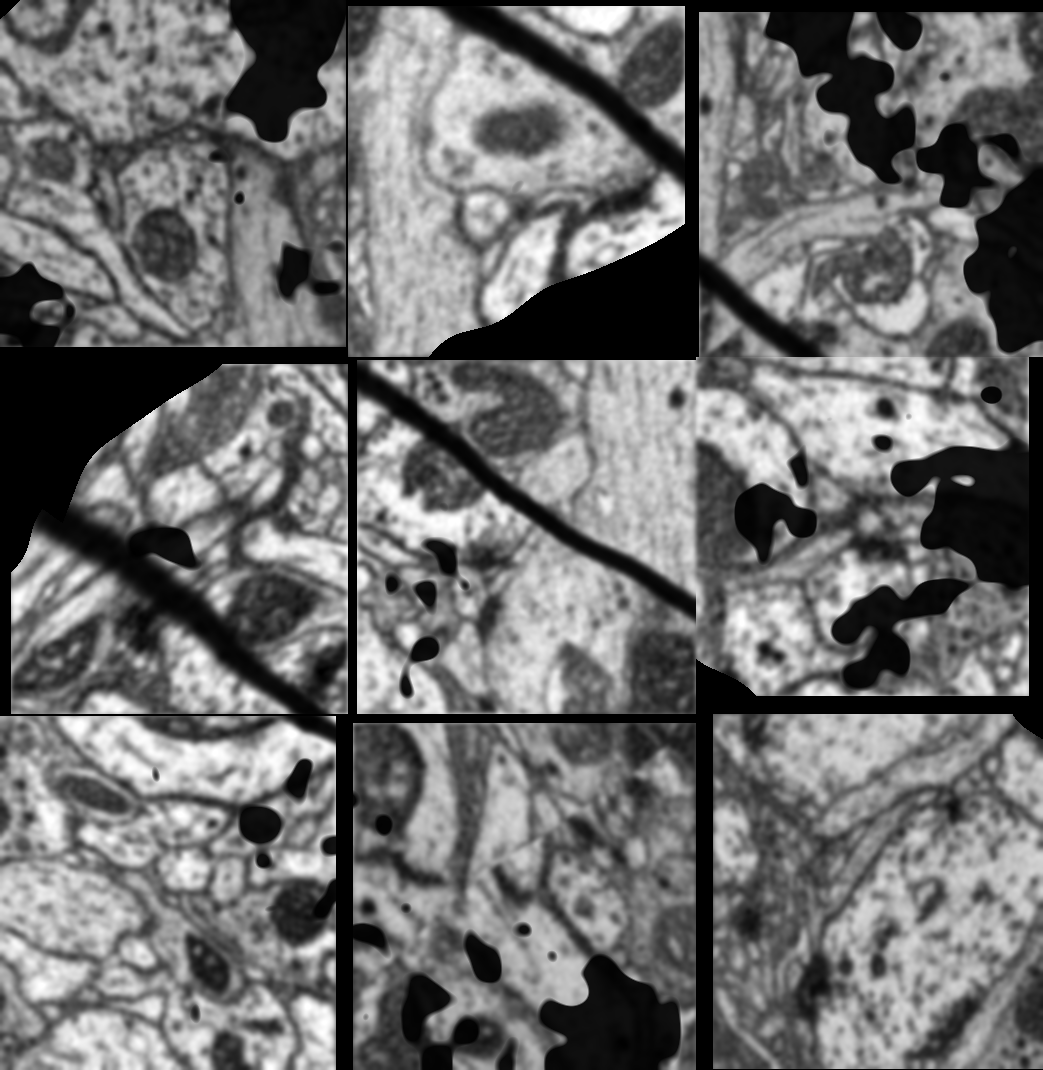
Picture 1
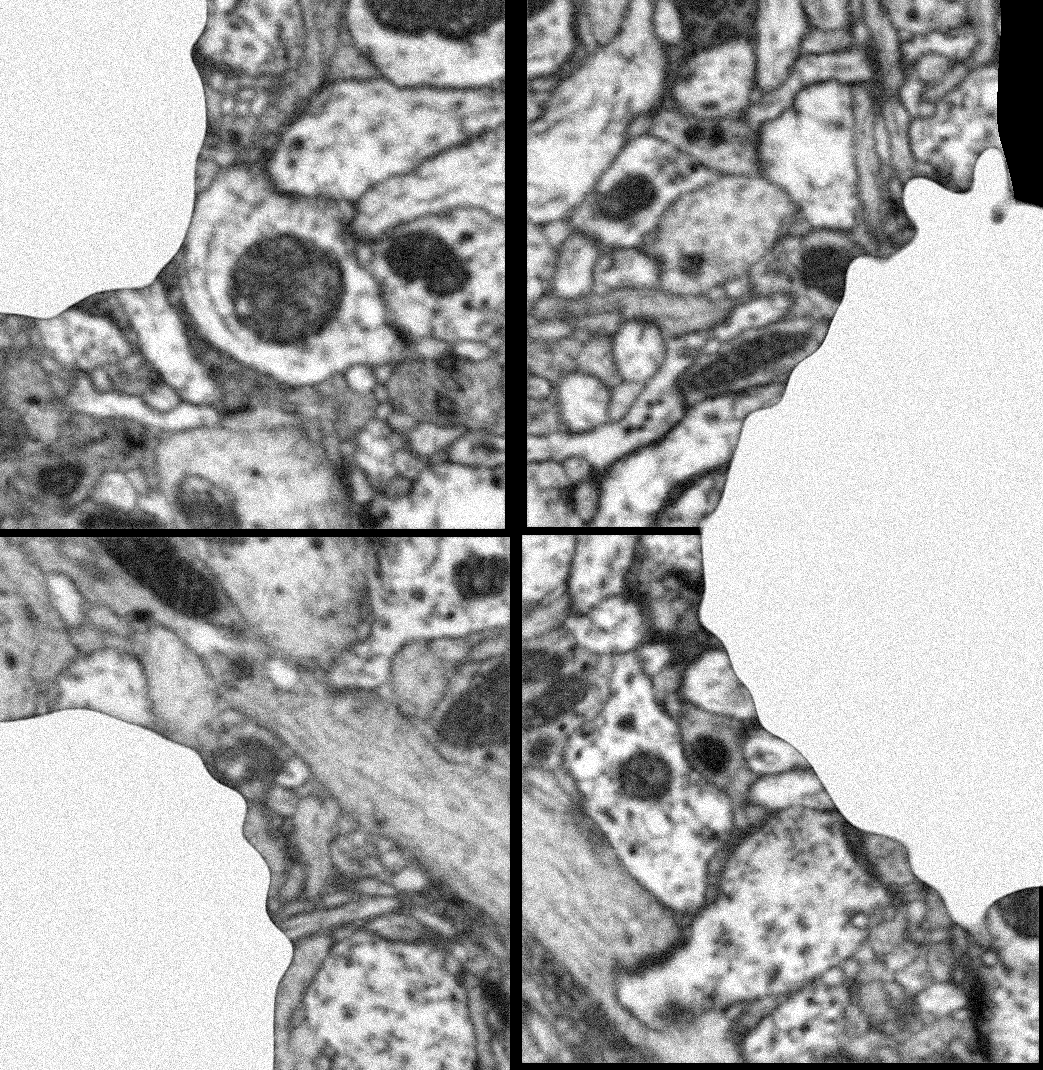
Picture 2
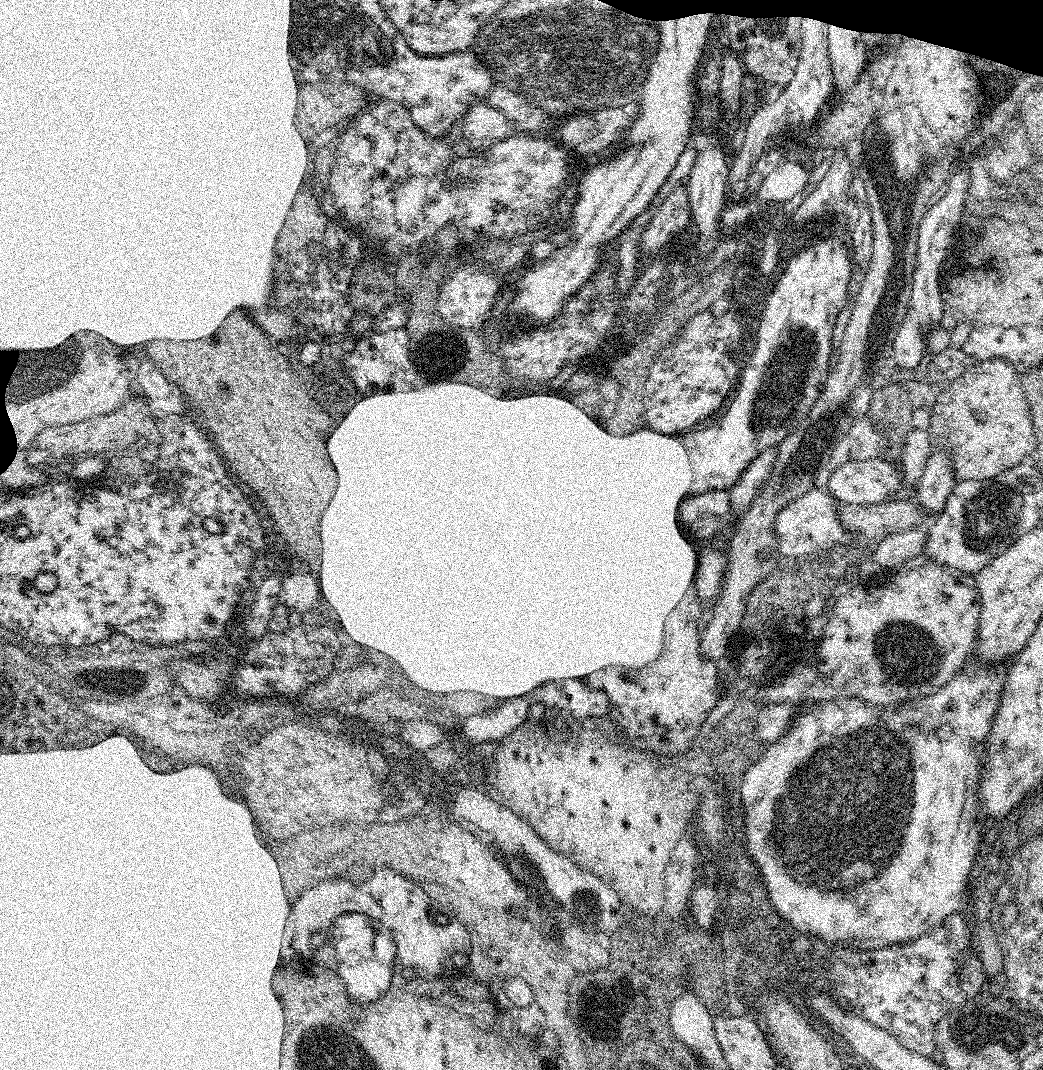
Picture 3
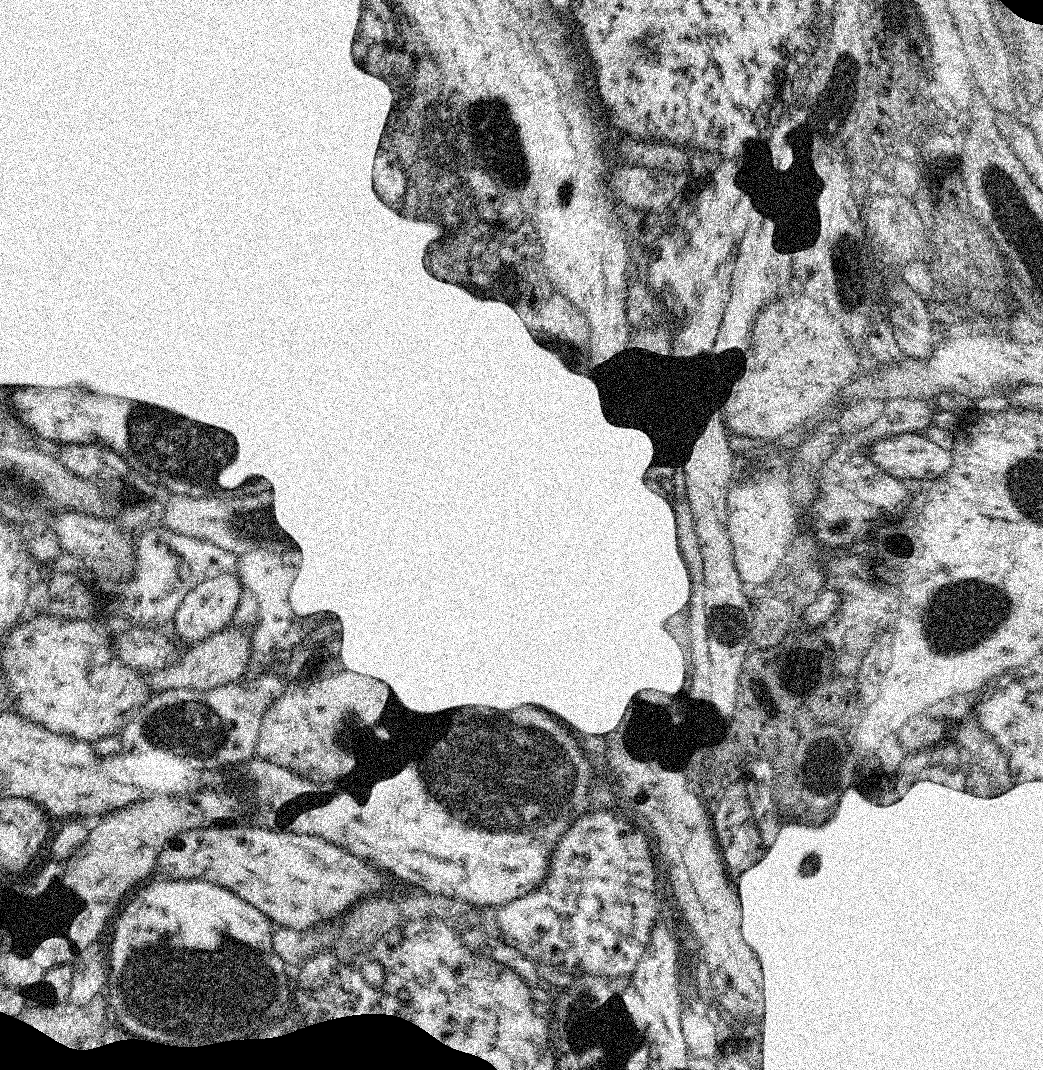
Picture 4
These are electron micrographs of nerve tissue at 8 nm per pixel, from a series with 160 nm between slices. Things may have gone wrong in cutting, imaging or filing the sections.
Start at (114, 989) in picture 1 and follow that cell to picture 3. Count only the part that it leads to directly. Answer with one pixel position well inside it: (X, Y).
(892, 551)

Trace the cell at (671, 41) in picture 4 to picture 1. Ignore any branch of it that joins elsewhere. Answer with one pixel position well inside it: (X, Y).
(886, 983)

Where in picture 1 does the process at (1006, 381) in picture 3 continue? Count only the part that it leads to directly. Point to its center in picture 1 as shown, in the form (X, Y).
(57, 905)

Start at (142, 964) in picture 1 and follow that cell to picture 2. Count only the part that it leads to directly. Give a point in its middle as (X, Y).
(620, 269)

